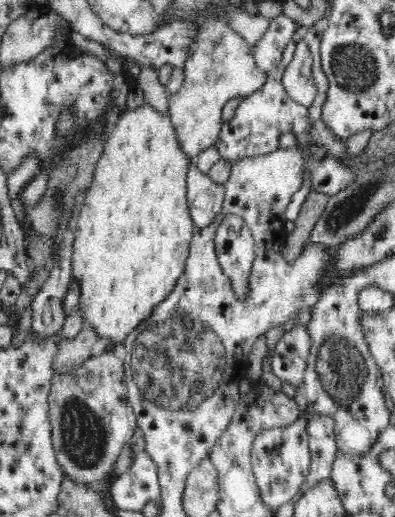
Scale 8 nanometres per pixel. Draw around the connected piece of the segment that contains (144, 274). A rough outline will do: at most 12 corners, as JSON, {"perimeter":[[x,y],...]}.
{"perimeter":[[144,103],[108,130],[70,255],[122,343],[174,291],[193,159]]}

